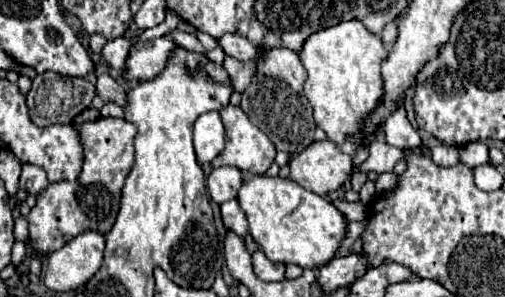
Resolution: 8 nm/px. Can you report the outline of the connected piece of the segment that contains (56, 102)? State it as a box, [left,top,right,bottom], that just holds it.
[27,74,95,128]

